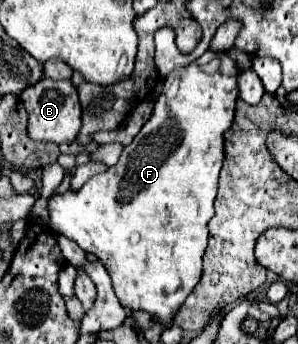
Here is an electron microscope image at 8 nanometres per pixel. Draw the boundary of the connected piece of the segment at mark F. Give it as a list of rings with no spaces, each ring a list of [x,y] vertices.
[[[206,51],[200,59],[188,63],[188,65],[176,67],[164,81],[164,87],[162,87],[160,97],[156,99],[152,117],[140,129],[140,133],[134,137],[134,141],[124,147],[120,161],[114,167],[110,167],[106,173],[94,175],[92,179],[88,179],[78,191],[66,191],[62,195],[52,193],[48,197],[48,213],[50,213],[52,231],[76,241],[86,253],[94,253],[100,261],[104,261],[104,265],[106,265],[106,269],[112,277],[114,293],[118,295],[118,299],[122,301],[124,307],[128,307],[130,311],[144,309],[144,311],[152,313],[156,317],[156,321],[164,323],[166,327],[170,327],[172,317],[176,315],[176,311],[180,309],[180,305],[190,295],[192,287],[198,283],[198,279],[202,275],[202,255],[204,255],[206,241],[208,241],[208,227],[206,225],[214,215],[214,197],[216,197],[216,191],[218,191],[218,173],[220,173],[222,163],[224,163],[224,133],[232,127],[232,121],[234,121],[234,107],[236,107],[236,101],[238,101],[238,77],[240,77],[238,63],[230,57],[228,51],[220,51],[220,53]]]

